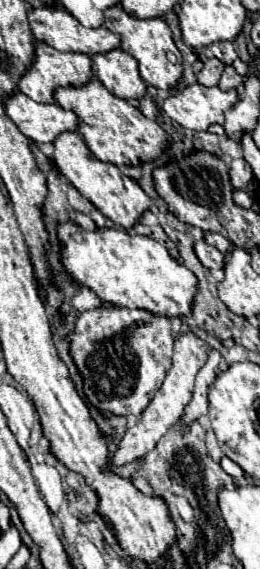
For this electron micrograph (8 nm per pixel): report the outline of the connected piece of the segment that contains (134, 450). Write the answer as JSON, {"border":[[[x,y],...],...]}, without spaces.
{"border":[[[184,333],[184,335],[180,335],[176,339],[176,343],[174,343],[174,355],[172,355],[172,367],[166,373],[166,379],[164,379],[162,387],[156,391],[154,399],[150,401],[150,405],[146,407],[146,411],[140,415],[138,423],[134,423],[134,425],[130,425],[126,429],[126,433],[124,433],[118,449],[110,457],[110,463],[114,467],[122,467],[126,463],[144,459],[146,453],[150,453],[156,447],[156,443],[162,439],[162,435],[166,435],[168,429],[172,429],[172,427],[178,425],[178,421],[184,415],[186,405],[192,401],[194,379],[196,379],[196,373],[204,367],[206,359],[208,359],[208,351],[210,351],[208,343],[202,341],[194,333]]]}

